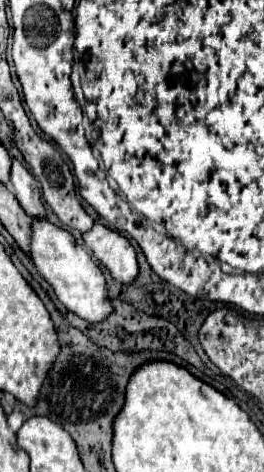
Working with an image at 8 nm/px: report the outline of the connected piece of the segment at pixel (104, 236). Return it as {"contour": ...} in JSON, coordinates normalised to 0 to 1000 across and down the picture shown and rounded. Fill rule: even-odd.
{"contour":[[[360,472],[345,489],[314,494],[322,523],[360,540],[375,557],[390,557],[413,578],[458,595],[496,600],[519,587],[519,540],[481,502],[420,489],[413,481]]]}

